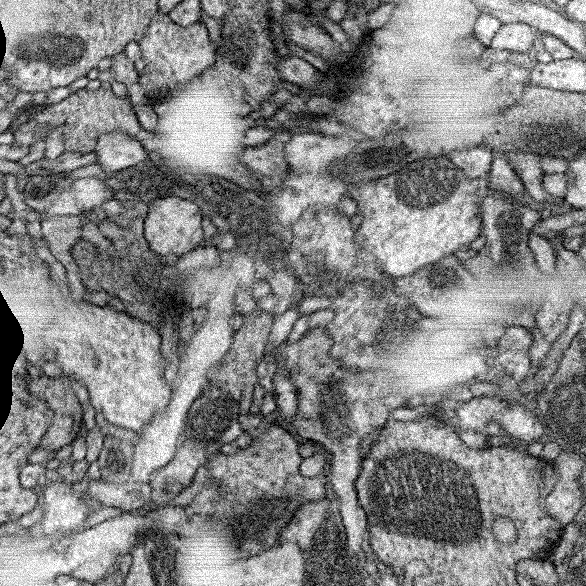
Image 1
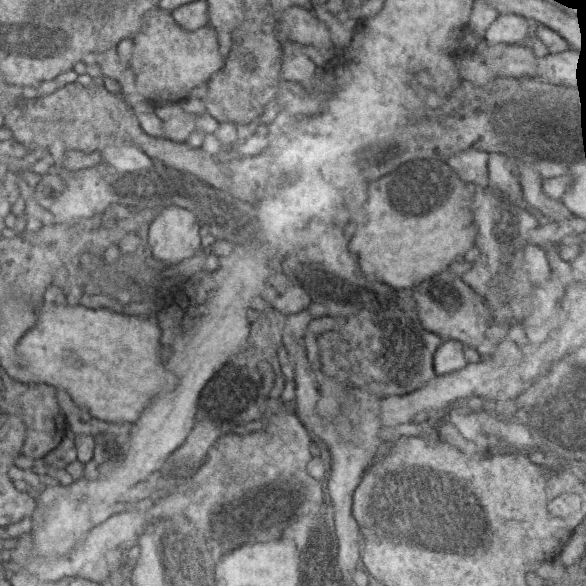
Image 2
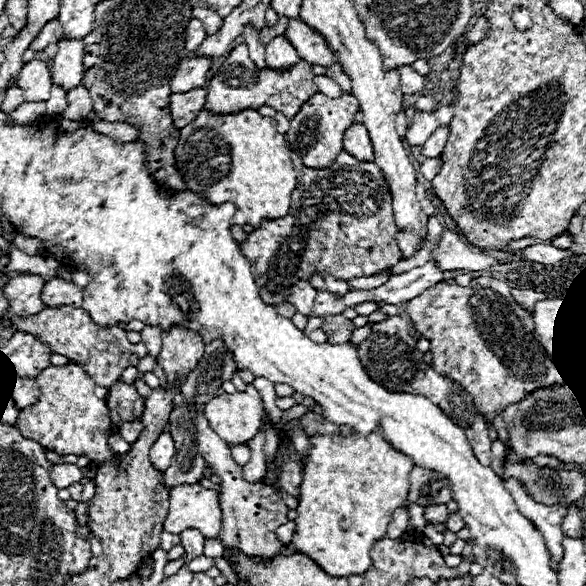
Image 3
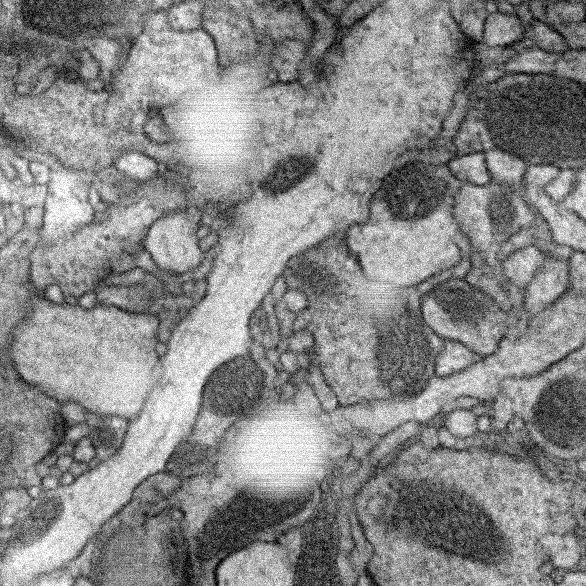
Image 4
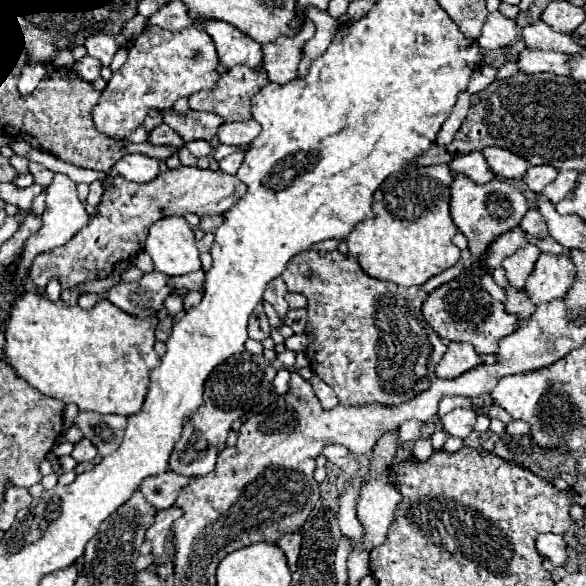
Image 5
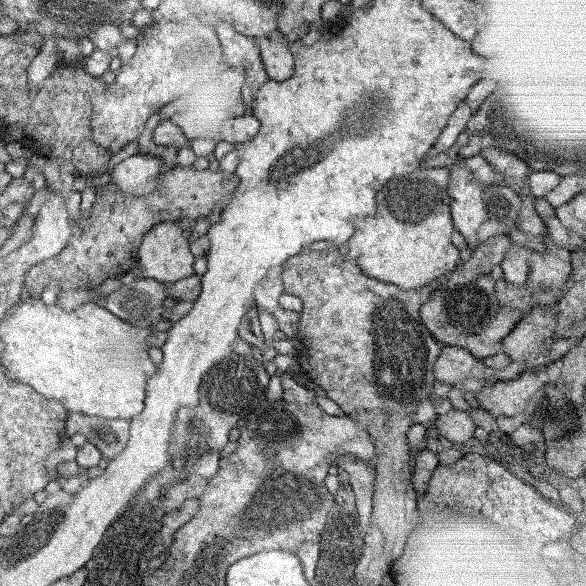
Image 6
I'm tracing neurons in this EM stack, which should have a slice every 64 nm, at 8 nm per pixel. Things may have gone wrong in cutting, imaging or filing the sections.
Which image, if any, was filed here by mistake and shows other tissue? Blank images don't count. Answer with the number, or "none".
none

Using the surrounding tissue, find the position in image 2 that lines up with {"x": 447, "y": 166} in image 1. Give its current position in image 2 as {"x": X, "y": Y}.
{"x": 441, "y": 167}

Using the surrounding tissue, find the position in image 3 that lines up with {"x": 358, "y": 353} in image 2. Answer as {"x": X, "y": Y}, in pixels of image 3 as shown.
{"x": 353, "y": 237}

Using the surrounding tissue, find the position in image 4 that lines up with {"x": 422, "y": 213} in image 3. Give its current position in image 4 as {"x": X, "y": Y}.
{"x": 388, "y": 429}

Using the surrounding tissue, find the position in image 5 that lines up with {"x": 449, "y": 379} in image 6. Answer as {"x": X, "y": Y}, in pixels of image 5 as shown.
{"x": 452, "y": 375}

